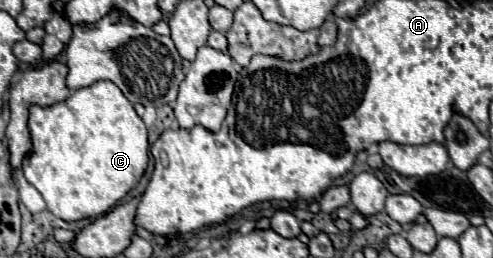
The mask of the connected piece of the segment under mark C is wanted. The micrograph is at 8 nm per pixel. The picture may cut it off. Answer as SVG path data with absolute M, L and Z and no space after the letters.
M95 82L69 94L67 100L29 110L29 128L33 150L23 162L25 178L41 192L47 210L61 220L75 222L85 218L97 218L107 214L129 190L137 186L149 164L150 144L148 130L133 104L113 82Z

